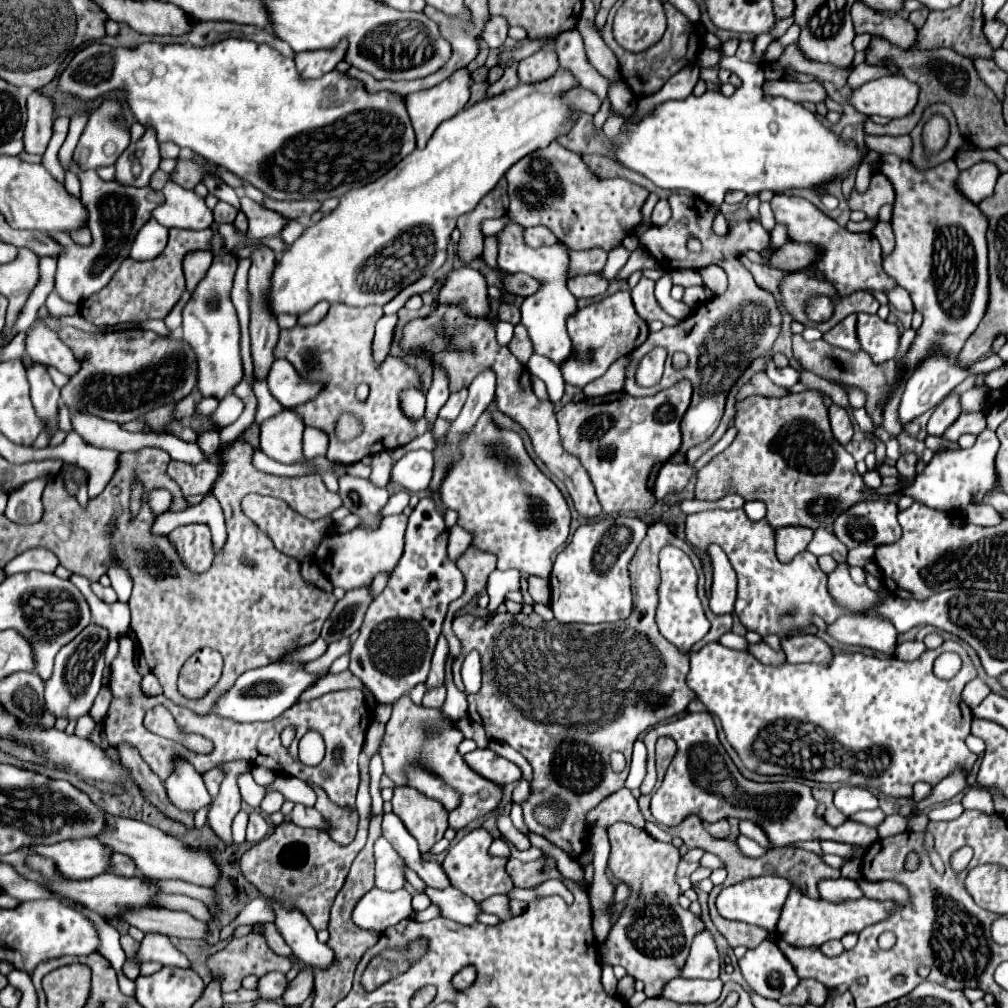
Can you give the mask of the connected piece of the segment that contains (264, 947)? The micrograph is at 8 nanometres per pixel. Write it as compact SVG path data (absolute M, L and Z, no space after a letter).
M254 931L246 937L234 937L222 951L214 953L208 957L208 965L212 969L214 975L224 975L224 981L222 981L222 991L238 991L240 989L240 983L246 975L266 975L270 971L280 971L280 973L288 973L290 971L290 959L288 957L280 957L276 955L264 935L260 931Z

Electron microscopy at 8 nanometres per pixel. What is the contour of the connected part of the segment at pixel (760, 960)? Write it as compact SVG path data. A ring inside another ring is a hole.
M762 941L738 961L750 989L766 999L780 999L798 985L798 975L774 941Z

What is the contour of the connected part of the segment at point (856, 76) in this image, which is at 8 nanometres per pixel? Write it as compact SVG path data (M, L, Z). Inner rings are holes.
M860 63L860 65L856 65L856 73L850 73L850 77L848 77L848 87L850 87L850 89L856 89L856 85L864 85L866 81L880 79L880 77L886 77L886 75L894 75L894 73L892 73L890 69L880 69L878 65L872 67L872 65Z

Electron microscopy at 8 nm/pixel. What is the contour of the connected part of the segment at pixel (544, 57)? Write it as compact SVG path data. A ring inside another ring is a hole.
M538 51L518 63L520 83L544 81L558 71L558 57L554 51Z

